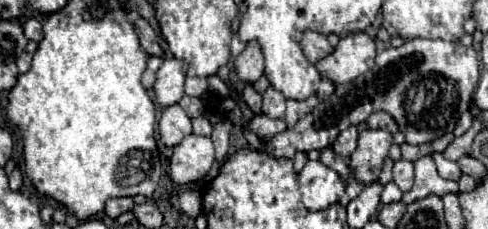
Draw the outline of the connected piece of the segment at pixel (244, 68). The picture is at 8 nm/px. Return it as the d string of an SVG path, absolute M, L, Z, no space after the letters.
M257 42L247 44L247 48L235 58L235 74L245 84L255 84L263 76L263 56Z

